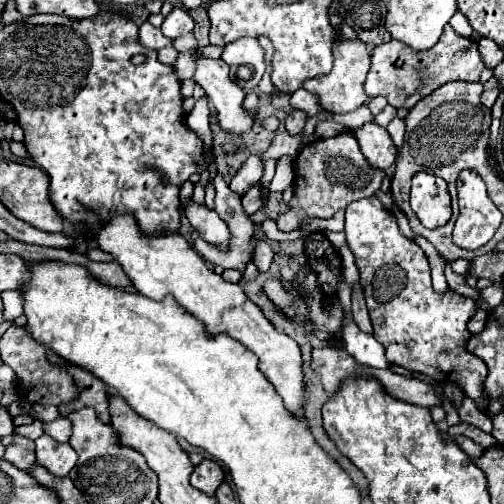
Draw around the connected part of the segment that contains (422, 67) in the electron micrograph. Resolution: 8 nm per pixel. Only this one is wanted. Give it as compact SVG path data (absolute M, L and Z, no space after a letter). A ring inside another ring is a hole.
M446 24L440 40L430 50L416 52L398 40L390 40L386 44L374 46L372 66L364 82L364 90L370 98L384 96L388 104L394 108L412 108L416 102L420 102L422 98L426 98L446 82L454 82L454 80L478 82L484 68L486 66L478 52L478 42L460 36L450 24Z

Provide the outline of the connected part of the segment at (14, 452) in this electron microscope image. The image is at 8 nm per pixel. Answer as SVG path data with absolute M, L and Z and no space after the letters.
M12 434L12 438L14 440L6 446L4 460L8 460L10 464L14 464L20 470L28 470L36 462L34 442L28 440L26 436L20 436L20 434Z

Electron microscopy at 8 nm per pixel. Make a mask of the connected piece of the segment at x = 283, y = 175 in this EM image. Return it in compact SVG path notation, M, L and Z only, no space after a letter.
M282 156L282 158L278 158L276 174L274 174L274 180L270 184L270 190L272 192L282 192L292 182L294 182L294 158L292 156Z

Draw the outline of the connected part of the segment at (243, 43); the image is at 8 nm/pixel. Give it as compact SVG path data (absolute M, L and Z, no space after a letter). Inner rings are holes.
M240 38L228 44L222 52L222 60L230 66L230 78L240 88L250 92L256 88L264 70L264 48L256 38Z

